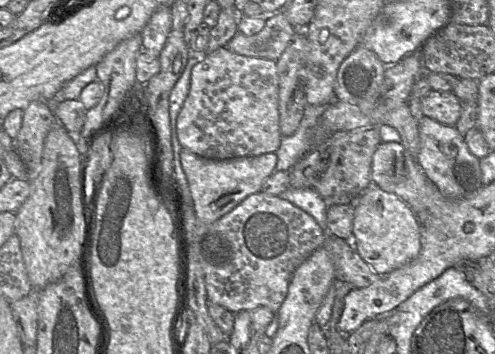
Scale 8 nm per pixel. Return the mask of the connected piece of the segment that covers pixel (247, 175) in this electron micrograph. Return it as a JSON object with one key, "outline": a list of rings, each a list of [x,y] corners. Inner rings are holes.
{"outline":[[[182,147],[180,160],[196,216],[204,223],[212,223],[232,211],[249,195],[261,191],[265,179],[276,169],[277,155],[273,152],[258,156],[213,160],[198,156]]]}

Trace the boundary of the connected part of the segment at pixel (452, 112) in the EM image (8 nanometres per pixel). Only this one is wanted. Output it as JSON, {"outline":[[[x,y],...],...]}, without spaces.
{"outline":[[[430,91],[421,99],[424,116],[441,124],[455,126],[460,118],[462,103],[452,91]]]}

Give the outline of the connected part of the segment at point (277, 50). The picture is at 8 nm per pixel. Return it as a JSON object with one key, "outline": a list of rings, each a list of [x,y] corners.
{"outline":[[[281,10],[271,14],[257,34],[246,36],[237,33],[225,47],[239,55],[277,61],[298,30]]]}

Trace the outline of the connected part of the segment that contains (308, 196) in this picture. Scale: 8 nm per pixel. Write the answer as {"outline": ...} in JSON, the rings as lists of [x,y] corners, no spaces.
{"outline":[[[288,187],[278,195],[310,215],[323,230],[326,227],[327,204],[313,188],[294,189]]]}

